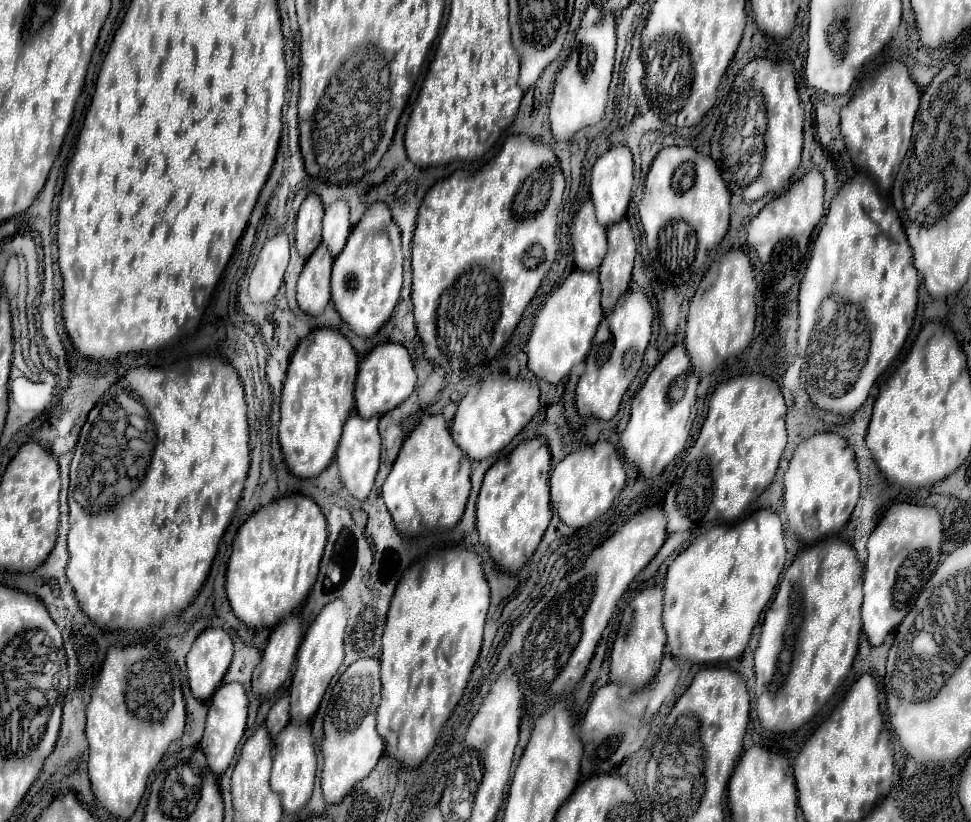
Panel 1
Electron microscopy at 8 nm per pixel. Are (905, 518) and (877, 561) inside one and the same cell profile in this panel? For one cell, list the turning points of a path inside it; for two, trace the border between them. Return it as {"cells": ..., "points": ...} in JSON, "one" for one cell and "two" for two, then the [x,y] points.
{"cells":"one","points":[[874,556]]}

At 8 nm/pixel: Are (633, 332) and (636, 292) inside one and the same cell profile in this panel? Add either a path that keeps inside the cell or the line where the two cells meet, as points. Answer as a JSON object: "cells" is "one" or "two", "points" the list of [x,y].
{"cells":"one","points":[[634,312]]}

